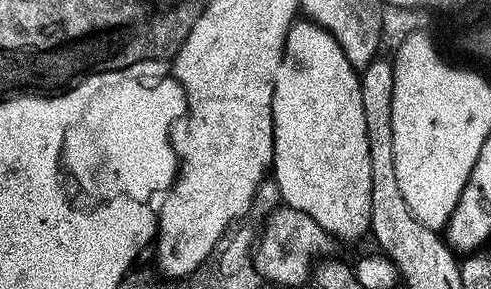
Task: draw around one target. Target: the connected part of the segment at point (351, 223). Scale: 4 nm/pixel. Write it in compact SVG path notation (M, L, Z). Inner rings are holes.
M308 19L294 20L285 36L285 48L281 55L281 62L275 71L273 80L273 163L271 177L277 180L277 189L286 206L291 209L303 211L303 215L311 215L319 227L329 232L330 237L345 241L353 241L370 232L369 220L371 219L371 159L369 158L369 132L367 131L367 119L363 111L363 95L361 94L361 79L358 70L353 68L352 63L343 55L343 47L339 47L336 41L326 29L321 29Z

